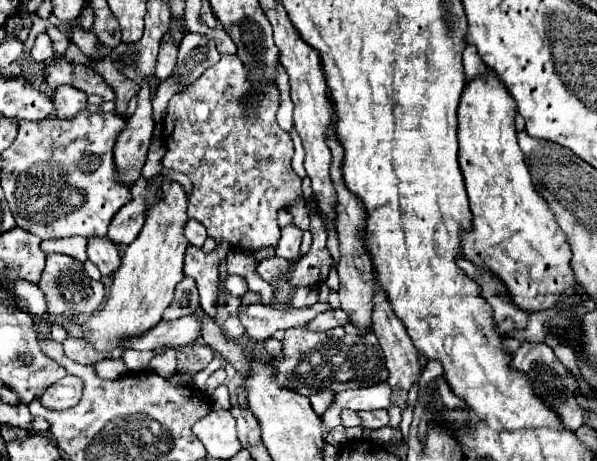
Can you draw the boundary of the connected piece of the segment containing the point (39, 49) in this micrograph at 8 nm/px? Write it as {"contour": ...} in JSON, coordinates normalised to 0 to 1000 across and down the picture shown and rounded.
{"contour":[[[79,72],[62,76],[59,98],[55,98],[55,106],[52,106],[52,124],[55,124],[62,137],[72,137],[72,132],[79,132],[82,124],[89,124],[89,93],[85,93],[85,80],[82,80]]]}

